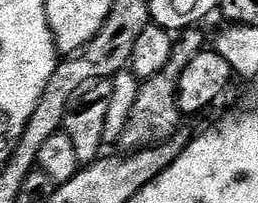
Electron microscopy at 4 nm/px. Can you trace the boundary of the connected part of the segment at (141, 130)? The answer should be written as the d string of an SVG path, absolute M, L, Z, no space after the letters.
M194 26L185 29L174 39L171 58L155 78L144 81L141 84L139 94L135 98L135 106L131 106L131 118L127 118L127 126L123 126L119 144L122 149L136 150L149 148L153 144L162 144L164 140L170 140L182 127L183 113L179 106L177 91L179 90L179 78L183 78L183 70L187 70L187 62L195 58L199 53L206 51L207 36L205 40L204 27Z

